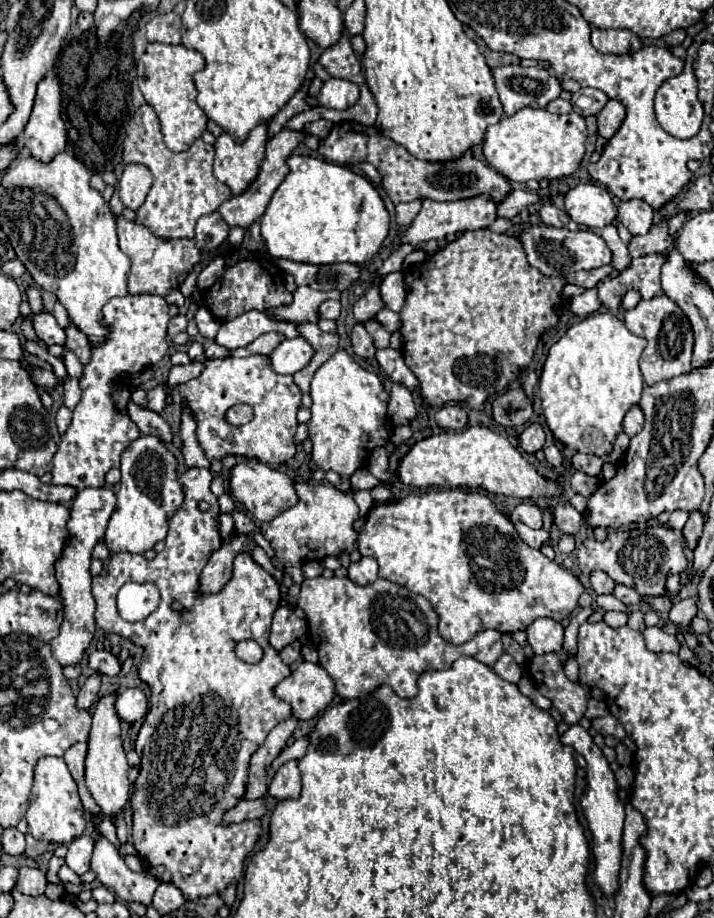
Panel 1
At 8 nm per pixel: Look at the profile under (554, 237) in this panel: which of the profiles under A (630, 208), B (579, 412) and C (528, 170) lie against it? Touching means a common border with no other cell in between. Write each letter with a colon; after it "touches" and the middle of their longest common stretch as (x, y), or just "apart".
A: apart
B: apart
C: apart

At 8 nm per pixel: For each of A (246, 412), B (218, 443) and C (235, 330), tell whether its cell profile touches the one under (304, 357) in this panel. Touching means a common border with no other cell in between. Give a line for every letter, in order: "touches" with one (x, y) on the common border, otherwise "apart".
A: apart
B: touches (274, 370)
C: touches (292, 338)

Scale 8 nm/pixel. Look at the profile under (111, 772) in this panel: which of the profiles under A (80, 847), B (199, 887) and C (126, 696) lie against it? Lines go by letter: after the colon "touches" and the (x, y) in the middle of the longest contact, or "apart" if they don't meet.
A: apart
B: touches (129, 795)
C: touches (116, 710)

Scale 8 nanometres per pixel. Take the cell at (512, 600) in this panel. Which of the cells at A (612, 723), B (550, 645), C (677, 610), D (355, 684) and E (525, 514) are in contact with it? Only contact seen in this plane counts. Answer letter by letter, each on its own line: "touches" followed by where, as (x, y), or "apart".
A: apart
B: touches (543, 617)
C: apart
D: touches (437, 614)
E: touches (510, 520)

